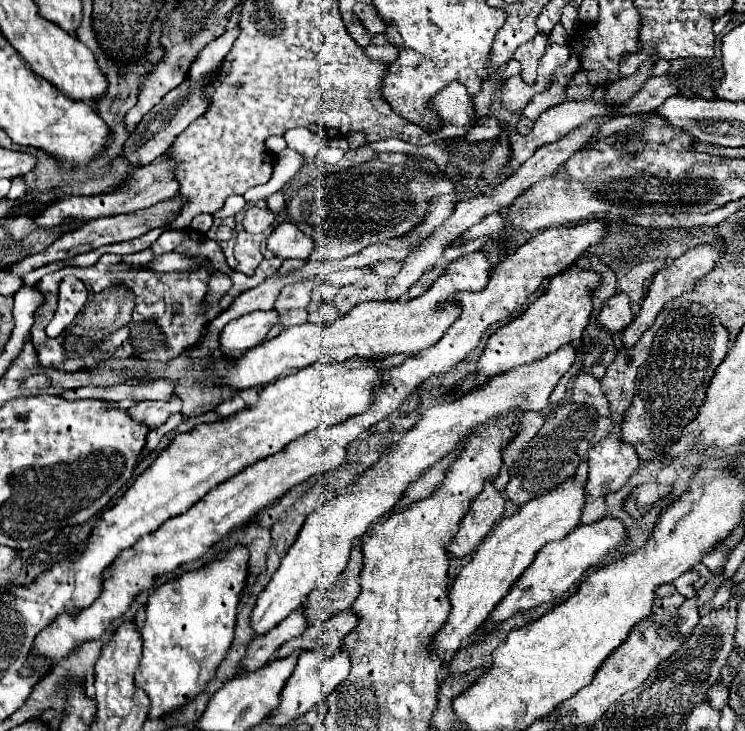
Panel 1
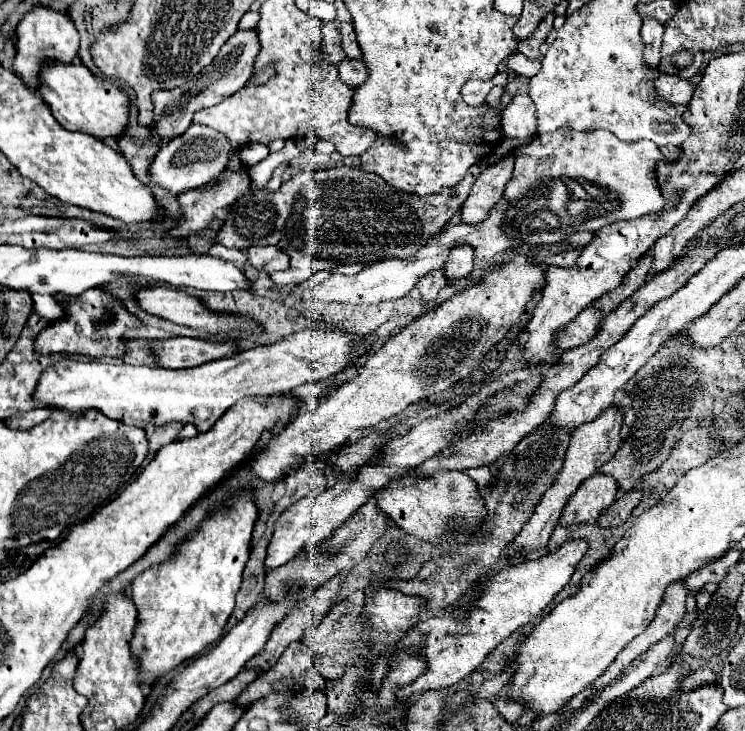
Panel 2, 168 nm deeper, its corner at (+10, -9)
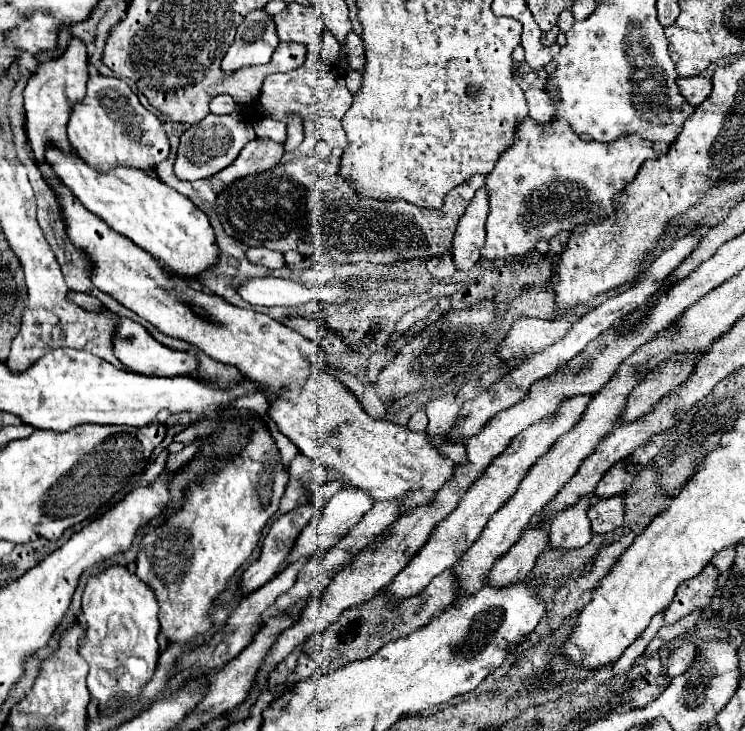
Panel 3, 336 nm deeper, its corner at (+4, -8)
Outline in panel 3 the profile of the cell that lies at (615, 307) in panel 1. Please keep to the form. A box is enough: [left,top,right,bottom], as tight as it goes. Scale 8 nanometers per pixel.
[494,317,572,359]

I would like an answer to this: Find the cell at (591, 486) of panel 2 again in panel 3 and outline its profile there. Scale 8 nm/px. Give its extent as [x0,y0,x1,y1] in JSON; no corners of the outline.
[548,495,594,551]

